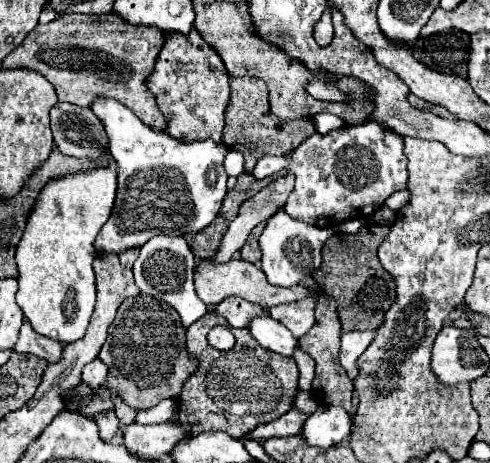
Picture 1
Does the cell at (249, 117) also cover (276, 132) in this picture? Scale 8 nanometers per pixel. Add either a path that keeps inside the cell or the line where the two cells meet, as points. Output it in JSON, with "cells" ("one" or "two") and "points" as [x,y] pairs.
{"cells":"one","points":[[267,132]]}

